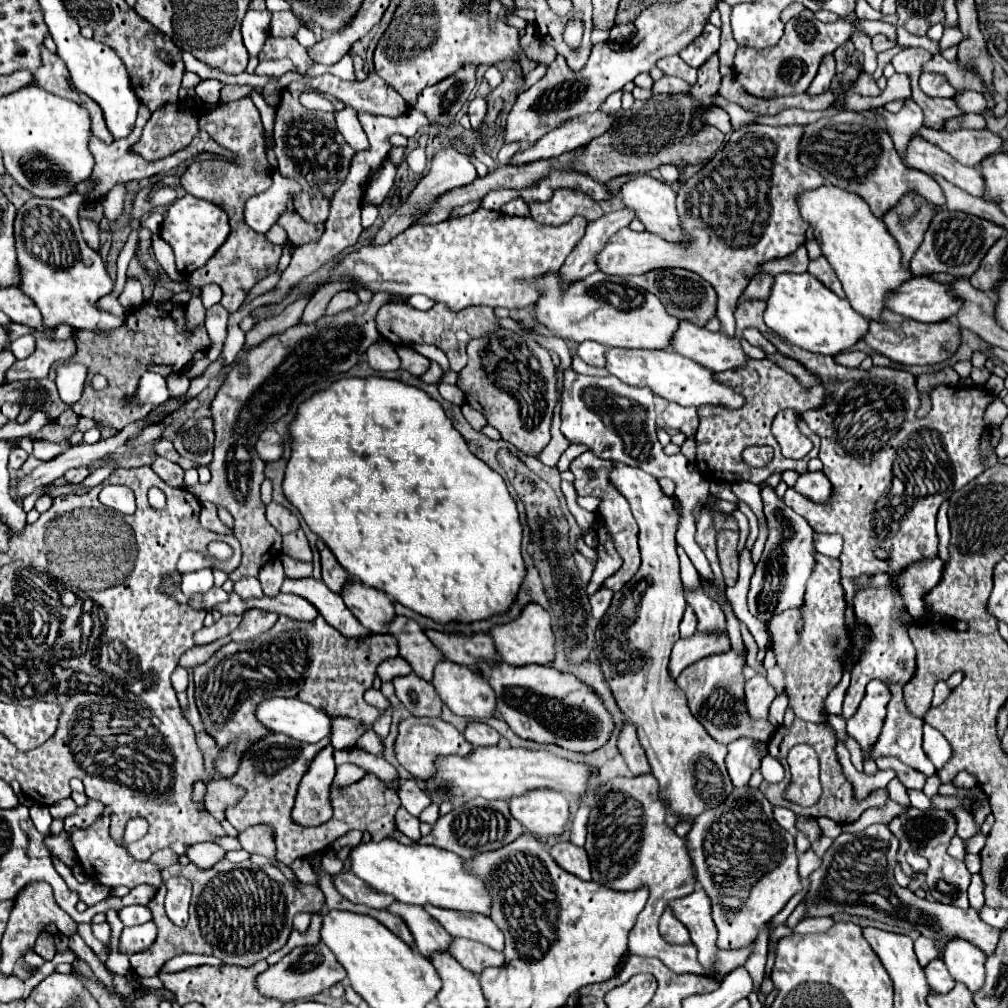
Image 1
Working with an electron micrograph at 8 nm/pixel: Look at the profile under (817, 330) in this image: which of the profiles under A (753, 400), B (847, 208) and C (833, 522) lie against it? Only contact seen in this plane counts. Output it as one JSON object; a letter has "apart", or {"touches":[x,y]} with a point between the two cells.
{"A":"apart","B":{"touches":[855,310]},"C":{"touches":[786,339]}}

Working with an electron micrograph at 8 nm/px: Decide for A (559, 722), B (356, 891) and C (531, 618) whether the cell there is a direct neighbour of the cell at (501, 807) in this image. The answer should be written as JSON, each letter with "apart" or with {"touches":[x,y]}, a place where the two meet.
{"A":"apart","B":"apart","C":"apart"}

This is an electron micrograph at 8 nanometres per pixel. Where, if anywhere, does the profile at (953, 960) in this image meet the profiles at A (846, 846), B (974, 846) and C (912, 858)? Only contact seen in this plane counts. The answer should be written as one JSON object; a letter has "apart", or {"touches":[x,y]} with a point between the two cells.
{"A":{"touches":[970,942]},"B":"apart","C":"apart"}

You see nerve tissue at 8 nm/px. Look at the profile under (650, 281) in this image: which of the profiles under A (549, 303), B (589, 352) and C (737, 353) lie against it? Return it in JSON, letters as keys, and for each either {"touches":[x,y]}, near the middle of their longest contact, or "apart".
{"A":{"touches":[664,305]},"B":"apart","C":{"touches":[692,323]}}

